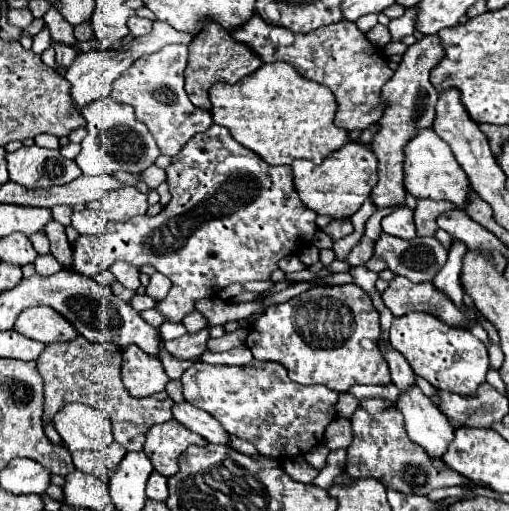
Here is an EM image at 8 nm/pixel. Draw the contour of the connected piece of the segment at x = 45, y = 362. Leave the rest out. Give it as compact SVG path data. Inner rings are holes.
M81 334L71 342L47 344L37 360L37 368L45 380L45 412L41 420L47 424L53 416L69 402L81 402L93 408L99 408L103 414L109 414L113 422L113 436L125 450L143 450L145 432L153 424L161 424L171 420L173 400L167 392L159 392L147 398L133 398L127 394L127 388L121 380L121 348L115 344L95 344L87 342ZM169 400L169 406L165 406Z

